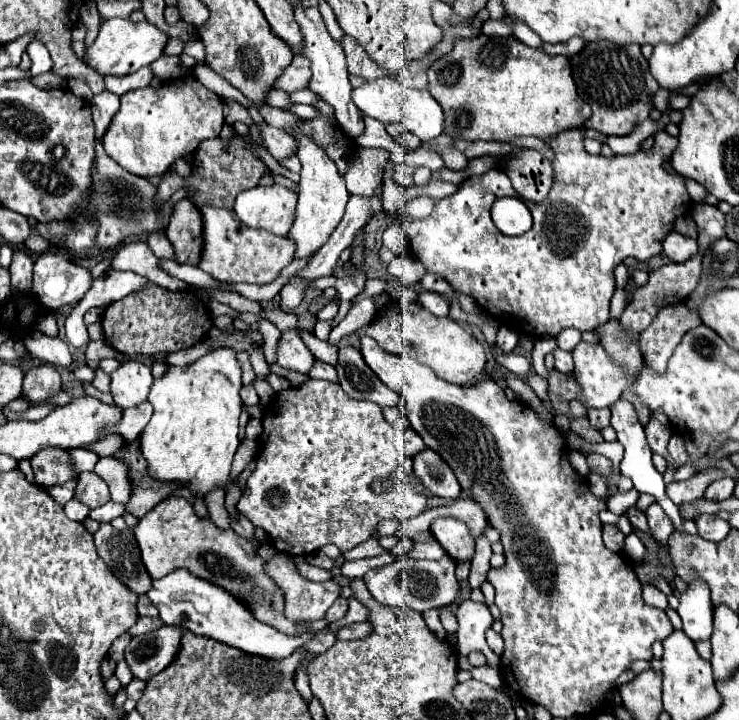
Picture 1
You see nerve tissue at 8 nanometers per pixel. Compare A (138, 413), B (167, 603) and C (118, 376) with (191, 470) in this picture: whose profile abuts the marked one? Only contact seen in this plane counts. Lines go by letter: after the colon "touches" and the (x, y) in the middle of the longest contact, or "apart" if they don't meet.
A: touches (149, 418)
B: apart
C: touches (150, 389)

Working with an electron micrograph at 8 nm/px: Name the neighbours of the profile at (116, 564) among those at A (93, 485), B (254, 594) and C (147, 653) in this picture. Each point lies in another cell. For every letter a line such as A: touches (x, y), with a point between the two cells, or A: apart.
A: apart
B: touches (141, 556)
C: apart

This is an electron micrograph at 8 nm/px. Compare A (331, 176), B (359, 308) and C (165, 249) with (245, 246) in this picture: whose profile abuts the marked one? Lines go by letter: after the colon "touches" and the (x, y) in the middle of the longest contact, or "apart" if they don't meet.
A: touches (293, 243)
B: apart
C: apart

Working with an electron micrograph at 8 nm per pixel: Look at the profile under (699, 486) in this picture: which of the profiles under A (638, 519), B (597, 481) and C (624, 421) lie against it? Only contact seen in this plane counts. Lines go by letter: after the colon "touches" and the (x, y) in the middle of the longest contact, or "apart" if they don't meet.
A: apart
B: apart
C: touches (668, 496)

